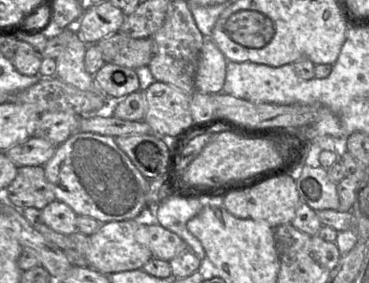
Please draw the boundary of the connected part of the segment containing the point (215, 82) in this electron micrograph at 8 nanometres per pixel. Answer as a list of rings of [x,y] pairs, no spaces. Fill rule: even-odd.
[[[204,36],[195,76],[195,91],[217,94],[223,91],[228,60],[210,37]]]

